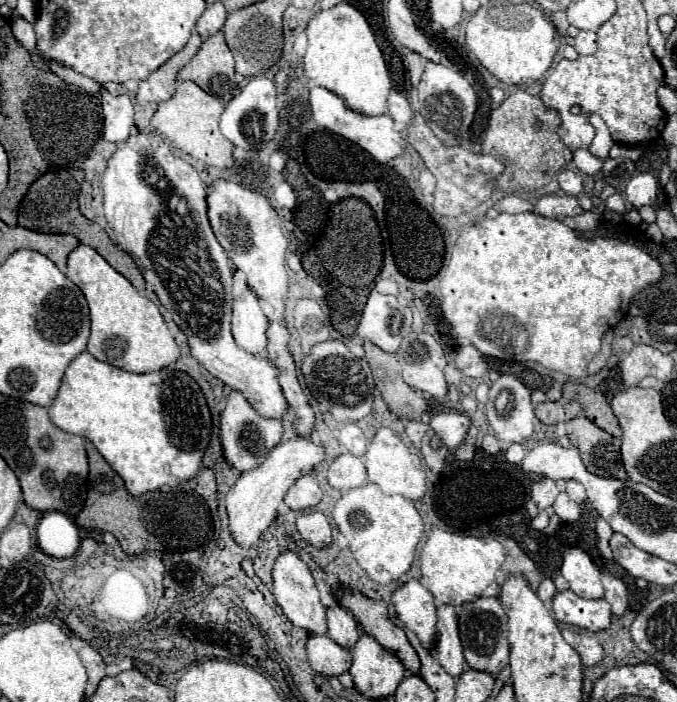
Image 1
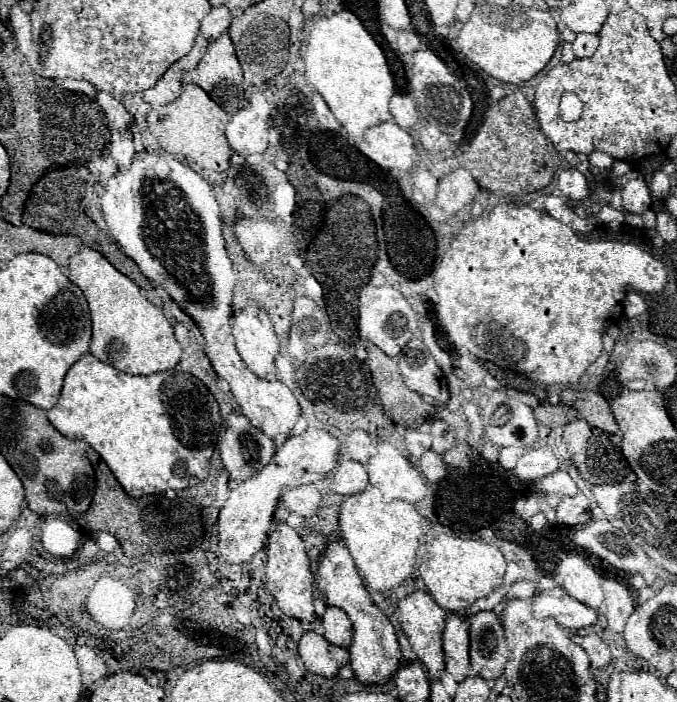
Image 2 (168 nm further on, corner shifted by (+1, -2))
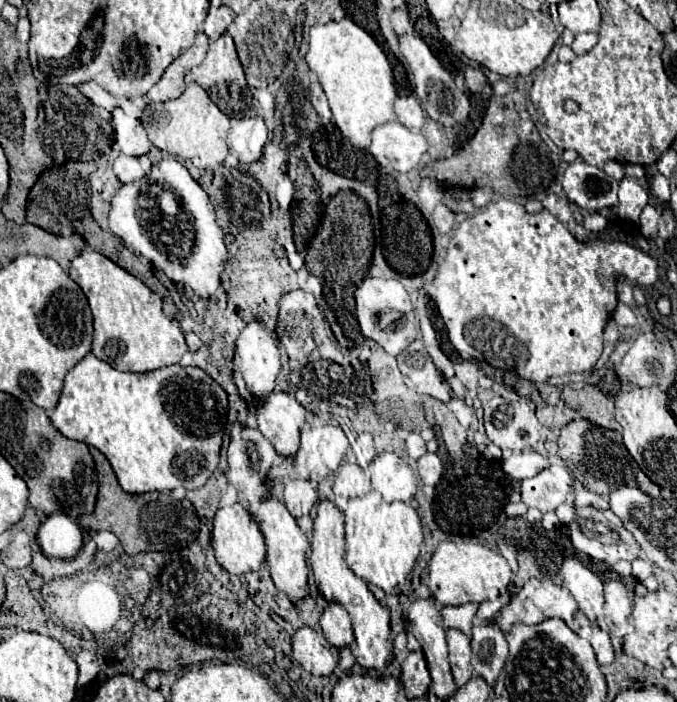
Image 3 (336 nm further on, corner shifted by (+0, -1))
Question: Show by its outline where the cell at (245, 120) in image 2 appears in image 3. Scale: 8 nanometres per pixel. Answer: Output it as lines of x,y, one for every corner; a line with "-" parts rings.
243,117
233,123
227,137
227,145
229,145
229,151
241,163
253,163
261,157
261,151
267,139
269,139
269,131
267,131
265,119

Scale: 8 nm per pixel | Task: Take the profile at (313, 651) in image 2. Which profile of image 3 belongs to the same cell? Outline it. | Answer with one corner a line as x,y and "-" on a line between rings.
309,627
293,635
293,657
313,675
331,675
339,663
339,651

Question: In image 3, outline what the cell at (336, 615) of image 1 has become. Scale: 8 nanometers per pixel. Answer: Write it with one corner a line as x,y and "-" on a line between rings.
329,603
325,607
321,615
321,629
331,647
343,649
355,641
349,613
339,603

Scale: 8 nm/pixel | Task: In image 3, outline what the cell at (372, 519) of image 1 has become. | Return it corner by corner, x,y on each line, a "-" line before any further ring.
379,493
349,499
349,507
345,511
345,559
357,577
389,593
411,573
415,559
419,557
421,543
421,519
411,505
401,501
387,503

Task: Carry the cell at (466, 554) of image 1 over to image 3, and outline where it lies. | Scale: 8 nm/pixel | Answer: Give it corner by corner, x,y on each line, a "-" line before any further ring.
443,541
437,545
429,561
429,591
437,603
463,605
463,603
483,603
499,597
499,593
511,583
511,567
507,559
485,545
479,543
455,543

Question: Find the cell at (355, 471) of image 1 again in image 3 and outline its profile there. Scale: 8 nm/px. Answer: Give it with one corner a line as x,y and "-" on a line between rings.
343,463
337,469
333,493
339,497
361,497
371,489
369,477
363,473
363,469
355,463

